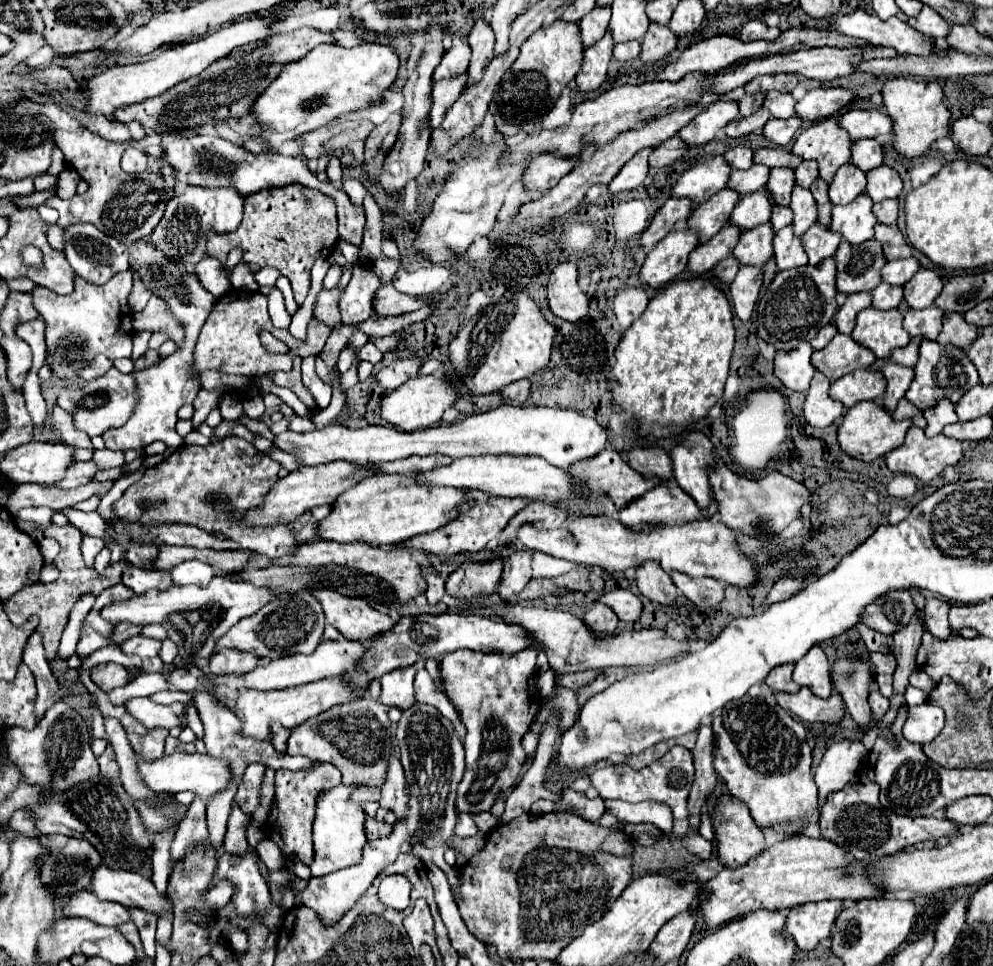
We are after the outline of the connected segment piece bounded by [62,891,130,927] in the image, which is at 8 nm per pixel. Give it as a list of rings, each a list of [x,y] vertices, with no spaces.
[[[92,891],[72,895],[68,905],[62,909],[66,917],[86,917],[100,925],[120,925],[130,921],[130,911],[114,901],[102,901]]]

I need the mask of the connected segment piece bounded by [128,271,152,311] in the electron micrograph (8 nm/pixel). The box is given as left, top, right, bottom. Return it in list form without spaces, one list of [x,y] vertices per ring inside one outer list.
[[[134,271],[134,289],[132,289],[130,297],[128,297],[128,305],[130,305],[132,311],[142,311],[142,309],[146,307],[148,299],[150,299],[150,295],[152,295],[152,293],[144,287],[144,283],[140,283],[140,281],[142,281],[140,275]]]

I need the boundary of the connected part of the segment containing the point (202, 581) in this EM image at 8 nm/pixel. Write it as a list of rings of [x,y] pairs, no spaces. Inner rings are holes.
[[[196,559],[184,561],[176,567],[172,567],[170,573],[172,573],[172,579],[174,579],[176,585],[192,583],[192,585],[198,585],[198,587],[206,587],[214,577],[214,569],[208,567],[206,563],[196,561]]]

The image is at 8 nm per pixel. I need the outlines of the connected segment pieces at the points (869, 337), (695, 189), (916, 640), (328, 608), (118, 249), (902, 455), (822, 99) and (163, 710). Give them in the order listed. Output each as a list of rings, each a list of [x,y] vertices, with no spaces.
[[[868,307],[858,313],[852,339],[870,349],[876,357],[886,359],[892,349],[906,347],[910,335],[902,327],[902,313],[898,309],[880,311]]]
[[[710,157],[680,175],[676,187],[672,187],[672,197],[690,199],[692,207],[698,207],[712,195],[716,195],[720,189],[724,189],[728,175],[730,167],[722,161],[722,157]]]
[[[916,615],[916,619],[912,619],[912,623],[904,627],[904,631],[898,631],[894,635],[894,655],[898,659],[898,667],[894,673],[894,693],[904,693],[908,687],[908,677],[916,669],[916,651],[920,647],[922,635],[924,629],[920,623],[920,615]]]
[[[322,589],[312,591],[312,595],[320,601],[326,623],[336,627],[346,639],[370,641],[396,625],[390,615],[378,613],[370,603],[364,603],[364,599],[346,597],[336,591]]]
[[[92,225],[68,227],[66,233],[64,233],[64,239],[66,239],[66,259],[68,259],[68,263],[88,283],[104,285],[116,273],[128,271],[128,251],[126,251],[124,243],[120,243],[120,241],[104,235],[96,227],[92,227]]]
[[[910,427],[906,433],[904,445],[896,447],[894,451],[890,451],[886,455],[886,465],[892,473],[906,473],[906,475],[912,475],[912,477],[928,483],[934,477],[938,477],[946,467],[950,467],[950,465],[954,467],[960,459],[962,459],[962,443],[960,441],[950,439],[942,433],[936,437],[926,437],[920,427]]]
[[[830,87],[830,89],[812,89],[804,95],[802,101],[796,103],[796,115],[802,121],[820,121],[836,115],[846,105],[852,103],[852,93],[848,89]]]
[[[140,697],[140,699],[130,699],[126,703],[126,709],[130,715],[134,715],[142,725],[146,725],[148,729],[154,727],[164,727],[164,729],[172,729],[172,727],[188,727],[188,719],[186,719],[186,707],[188,703],[172,703],[172,705],[158,705],[154,701],[150,701],[148,697]]]

